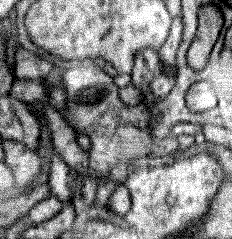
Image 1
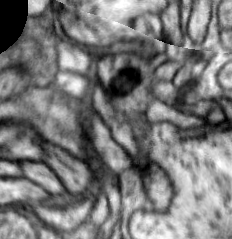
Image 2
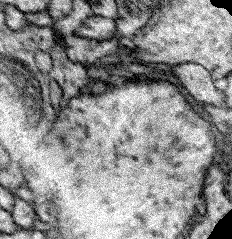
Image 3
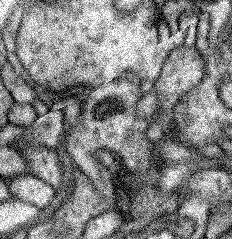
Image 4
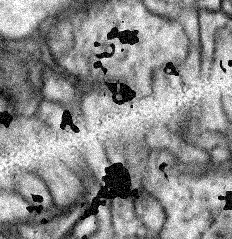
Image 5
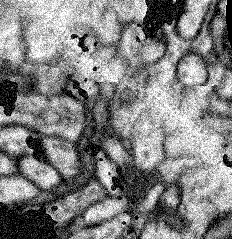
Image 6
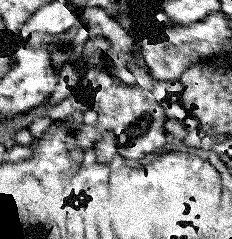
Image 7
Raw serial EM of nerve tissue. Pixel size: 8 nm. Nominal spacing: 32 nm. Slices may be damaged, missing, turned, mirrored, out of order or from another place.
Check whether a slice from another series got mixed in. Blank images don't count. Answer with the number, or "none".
3

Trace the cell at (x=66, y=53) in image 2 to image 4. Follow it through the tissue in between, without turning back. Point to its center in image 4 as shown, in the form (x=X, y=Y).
(x=22, y=93)

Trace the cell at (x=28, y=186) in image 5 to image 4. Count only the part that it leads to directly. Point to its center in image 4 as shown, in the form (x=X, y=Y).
(x=31, y=189)

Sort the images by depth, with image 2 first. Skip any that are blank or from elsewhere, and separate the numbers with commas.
2, 5, 1, 6, 7, 4

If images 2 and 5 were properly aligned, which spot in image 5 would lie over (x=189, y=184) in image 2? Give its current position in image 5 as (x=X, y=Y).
(x=180, y=211)

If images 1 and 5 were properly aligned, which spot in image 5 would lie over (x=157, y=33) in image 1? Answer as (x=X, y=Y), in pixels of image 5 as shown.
(x=178, y=55)

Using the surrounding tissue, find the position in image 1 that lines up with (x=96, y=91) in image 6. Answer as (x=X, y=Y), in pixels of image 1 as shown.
(x=39, y=93)

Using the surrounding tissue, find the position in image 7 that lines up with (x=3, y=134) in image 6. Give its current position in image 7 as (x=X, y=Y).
(x=199, y=10)

